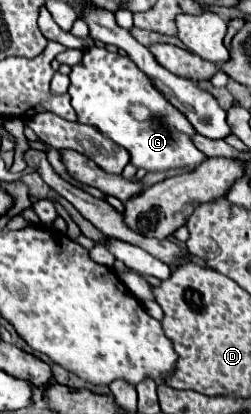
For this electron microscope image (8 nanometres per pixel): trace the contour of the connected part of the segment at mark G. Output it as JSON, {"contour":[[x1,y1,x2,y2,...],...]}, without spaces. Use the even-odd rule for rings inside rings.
{"contour":[[100,46,86,48,82,62,72,66,68,94,72,98,76,122,98,128,104,136,112,138,112,142,126,148,130,152,130,162,136,168,144,168,146,172,166,172,172,168,194,170,206,160,206,154,202,154,192,142,196,130,188,118,154,88,152,80,138,70,128,56,108,52],[134,104,150,108,152,116,144,122,136,120,130,114]]}

